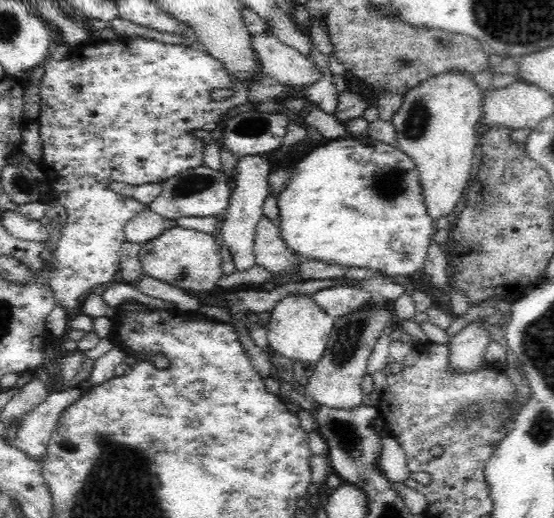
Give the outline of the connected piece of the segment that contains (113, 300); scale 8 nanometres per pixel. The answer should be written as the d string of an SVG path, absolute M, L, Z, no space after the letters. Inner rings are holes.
M113 283L103 292L102 298L108 306L119 307L125 300L136 300L146 307L154 309L176 309L175 305L165 300L152 298L142 293L135 284L130 283Z

